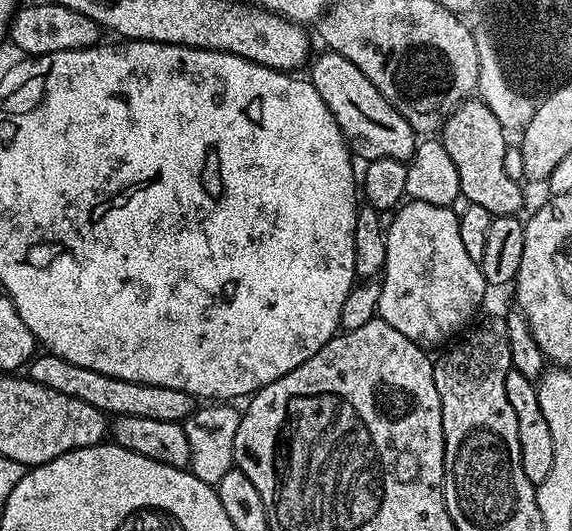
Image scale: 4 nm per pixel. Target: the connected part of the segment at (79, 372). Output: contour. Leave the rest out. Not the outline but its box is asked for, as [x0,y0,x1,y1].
[25,352,197,422]

